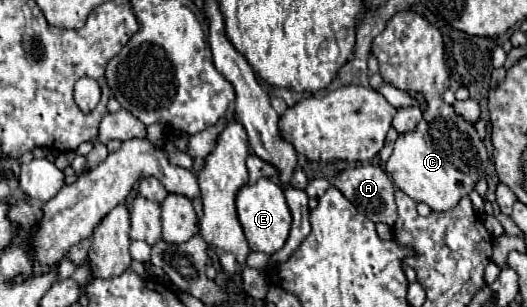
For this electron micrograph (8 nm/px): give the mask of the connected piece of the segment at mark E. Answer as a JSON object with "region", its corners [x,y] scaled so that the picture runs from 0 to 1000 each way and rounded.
{"region":[[[491,580],[484,599],[465,599],[450,625],[446,671],[450,671],[450,704],[461,736],[465,775],[480,821],[522,827],[526,814],[537,808],[552,749],[552,691],[541,658],[537,612],[529,599],[522,599],[510,580]]]}

